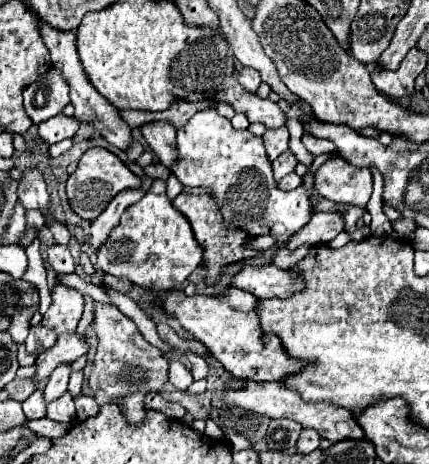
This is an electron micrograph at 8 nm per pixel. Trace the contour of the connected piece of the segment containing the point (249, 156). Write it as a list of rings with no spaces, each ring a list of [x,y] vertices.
[[[215,108],[197,112],[185,126],[177,128],[177,160],[171,166],[171,174],[175,174],[185,186],[211,186],[225,222],[233,222],[241,230],[247,230],[251,236],[267,234],[273,236],[277,242],[283,242],[297,230],[301,230],[313,214],[311,196],[305,190],[305,186],[299,186],[291,192],[281,192],[275,186],[271,162],[267,154],[263,154],[263,140],[253,136],[249,130],[235,130],[227,118],[217,114]]]

